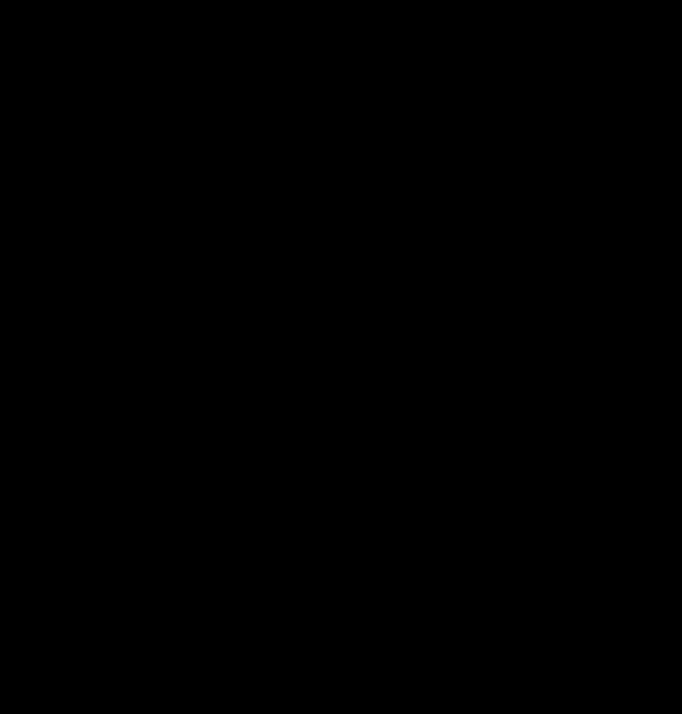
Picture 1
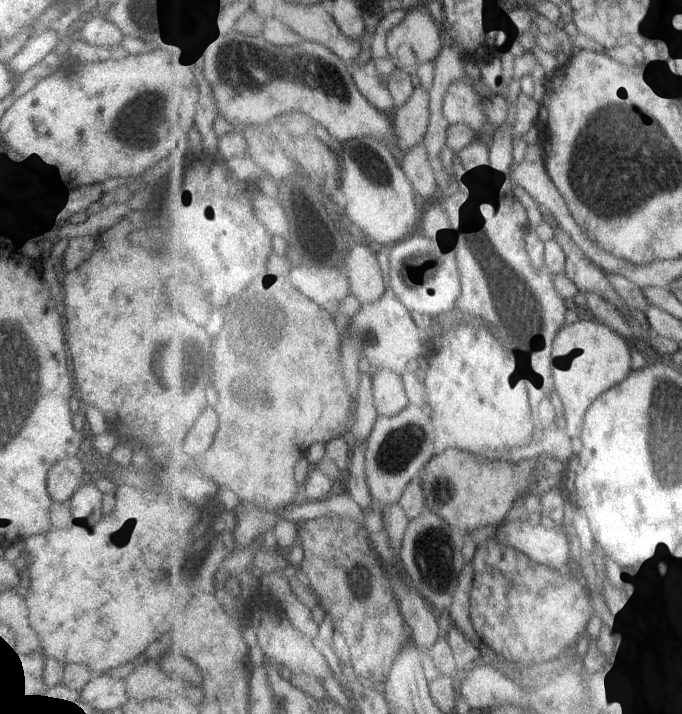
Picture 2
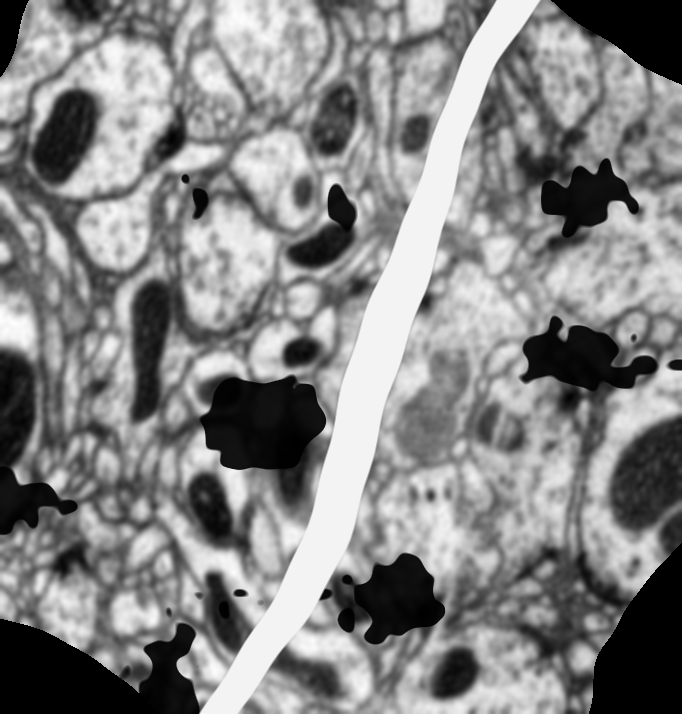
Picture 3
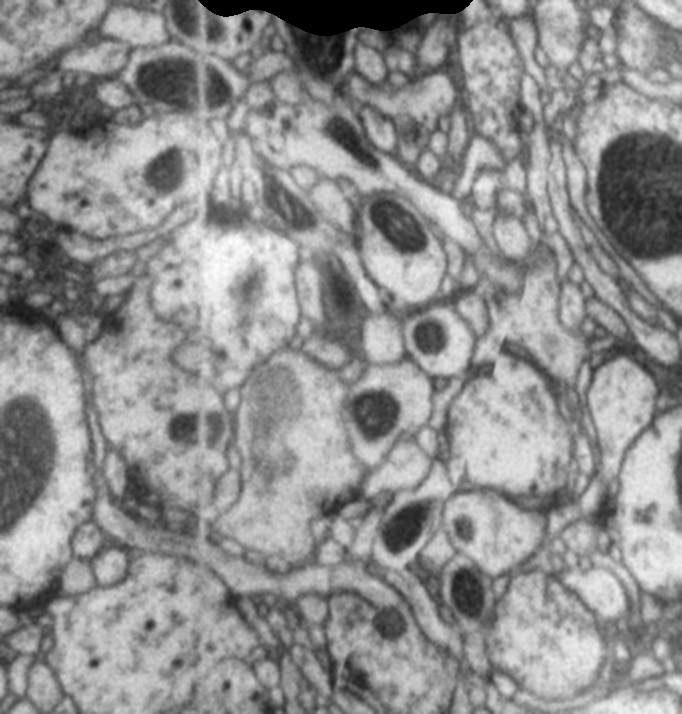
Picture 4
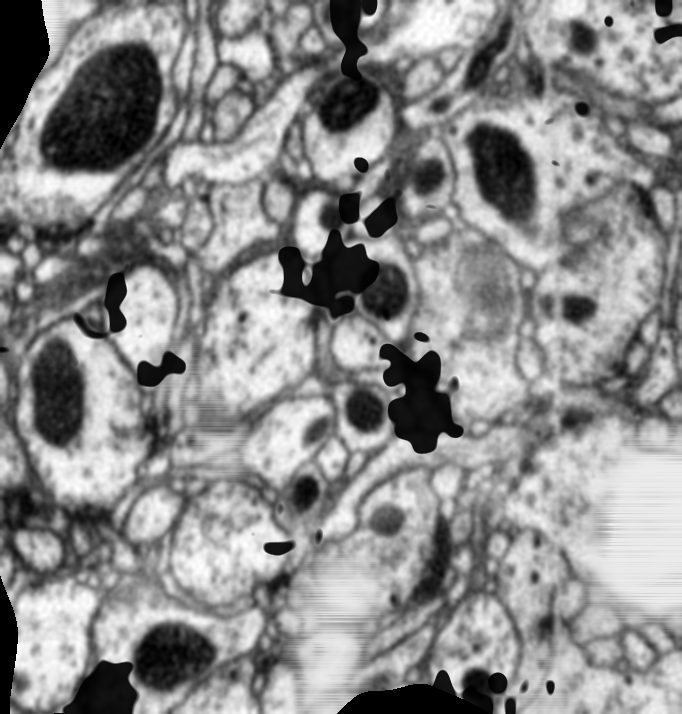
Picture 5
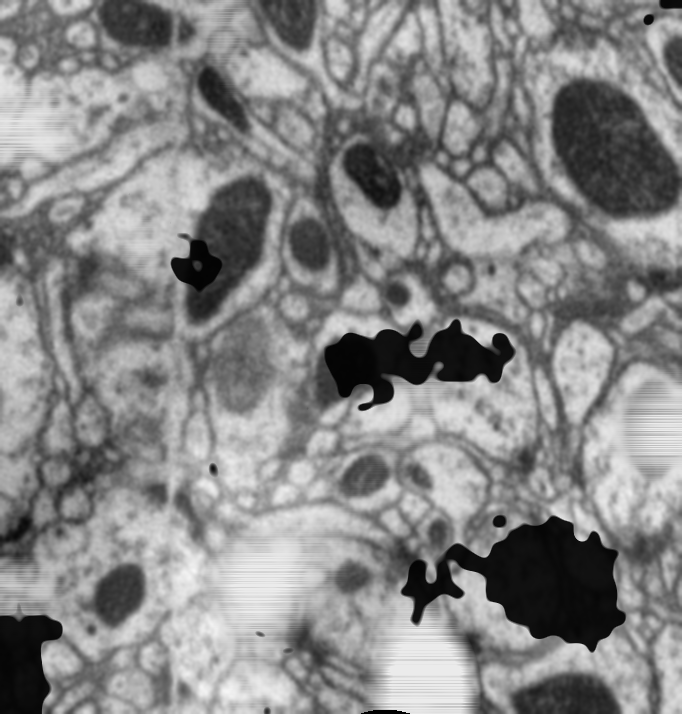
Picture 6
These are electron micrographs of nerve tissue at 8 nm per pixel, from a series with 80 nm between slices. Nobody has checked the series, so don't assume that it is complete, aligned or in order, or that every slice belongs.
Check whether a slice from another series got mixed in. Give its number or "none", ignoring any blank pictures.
none

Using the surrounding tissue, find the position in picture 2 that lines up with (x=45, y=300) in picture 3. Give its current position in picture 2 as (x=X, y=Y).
(x=616, y=270)

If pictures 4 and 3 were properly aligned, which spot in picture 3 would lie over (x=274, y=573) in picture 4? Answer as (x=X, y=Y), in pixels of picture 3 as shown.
(x=499, y=262)

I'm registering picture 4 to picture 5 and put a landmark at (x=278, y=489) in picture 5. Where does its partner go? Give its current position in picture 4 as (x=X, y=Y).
(x=488, y=581)

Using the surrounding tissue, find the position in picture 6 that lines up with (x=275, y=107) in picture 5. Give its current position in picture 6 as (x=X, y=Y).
(x=443, y=183)

